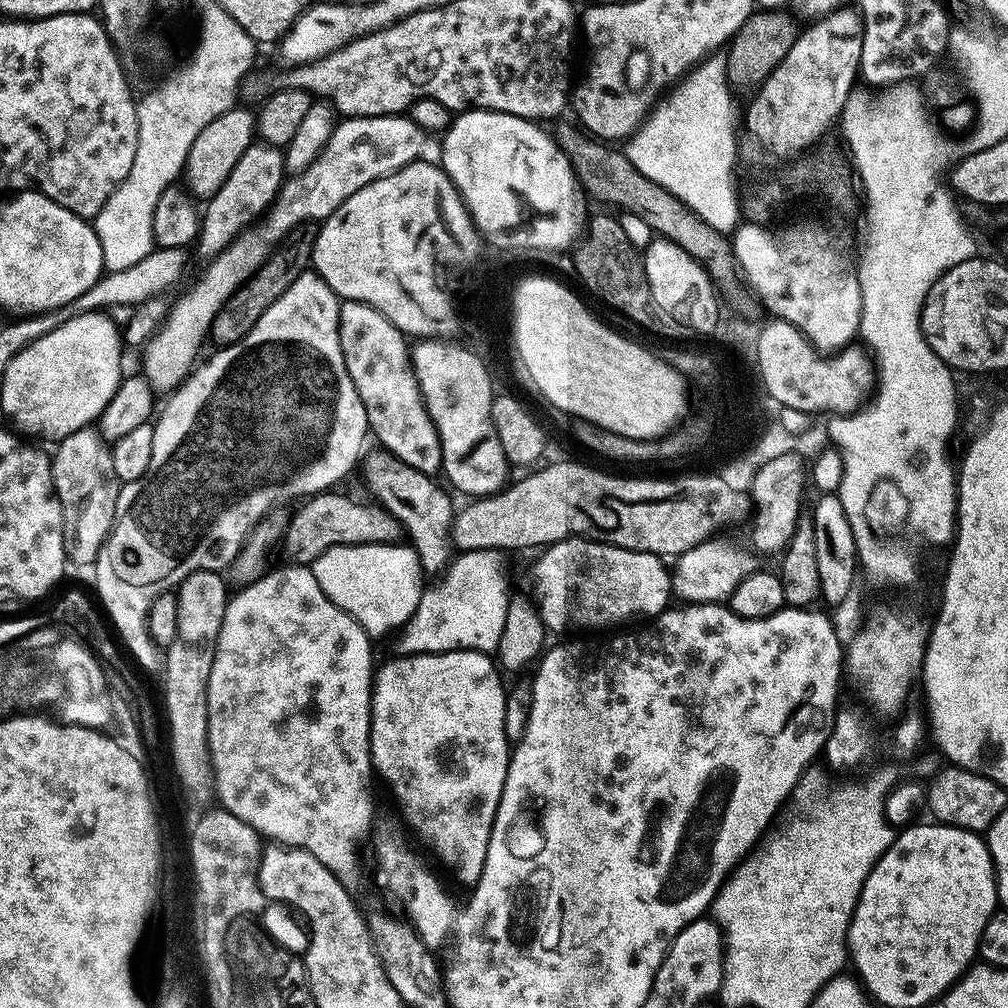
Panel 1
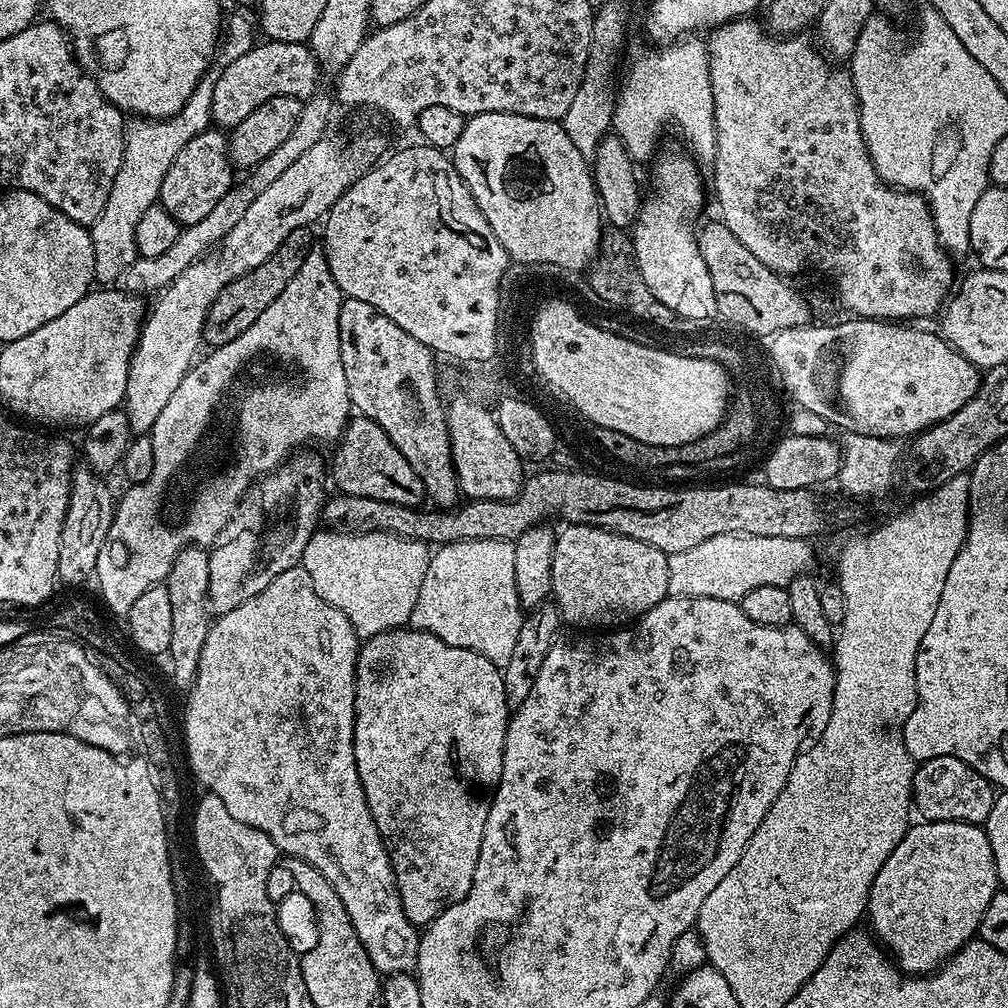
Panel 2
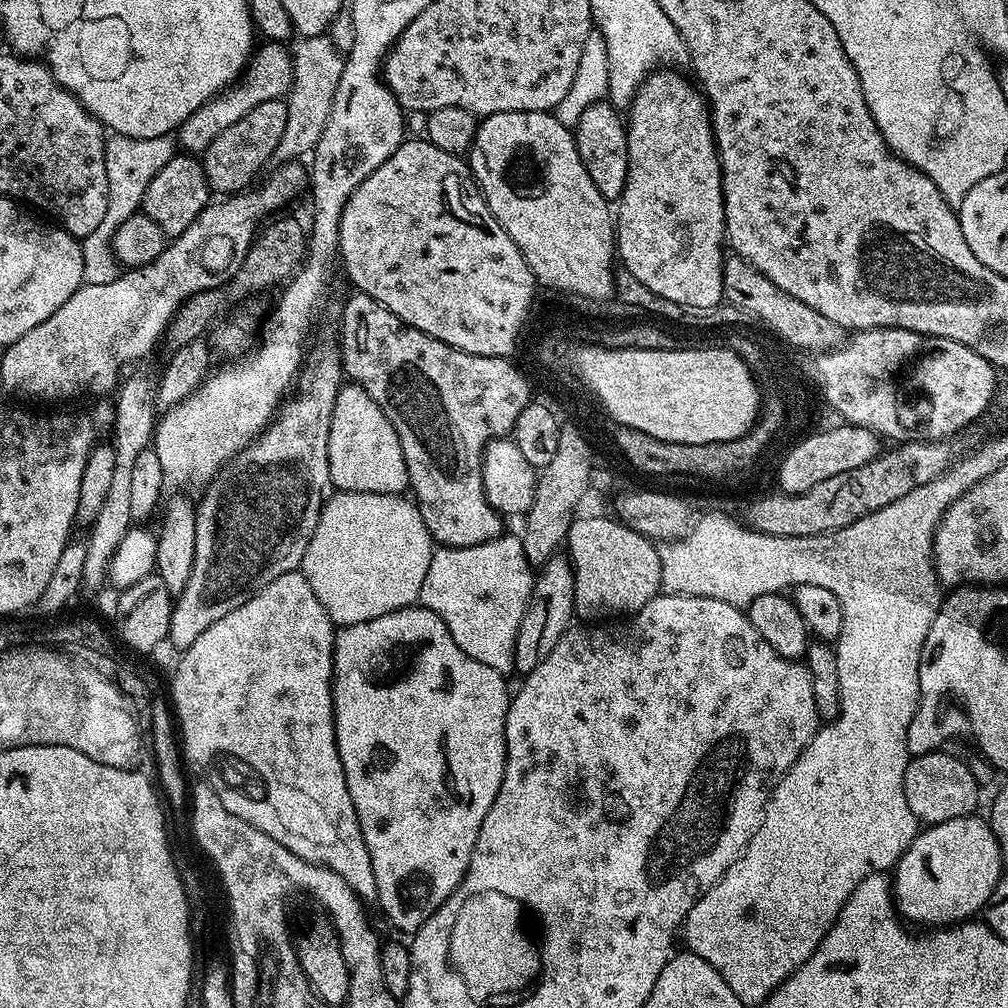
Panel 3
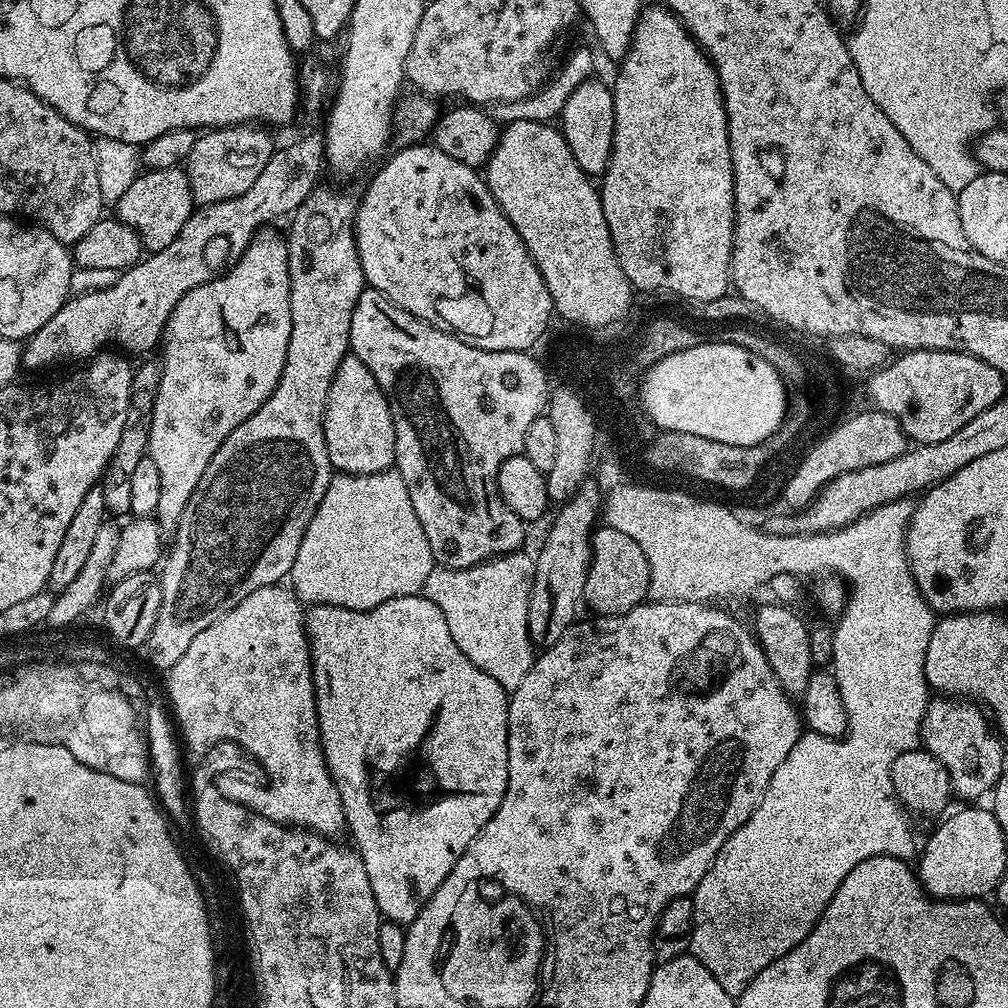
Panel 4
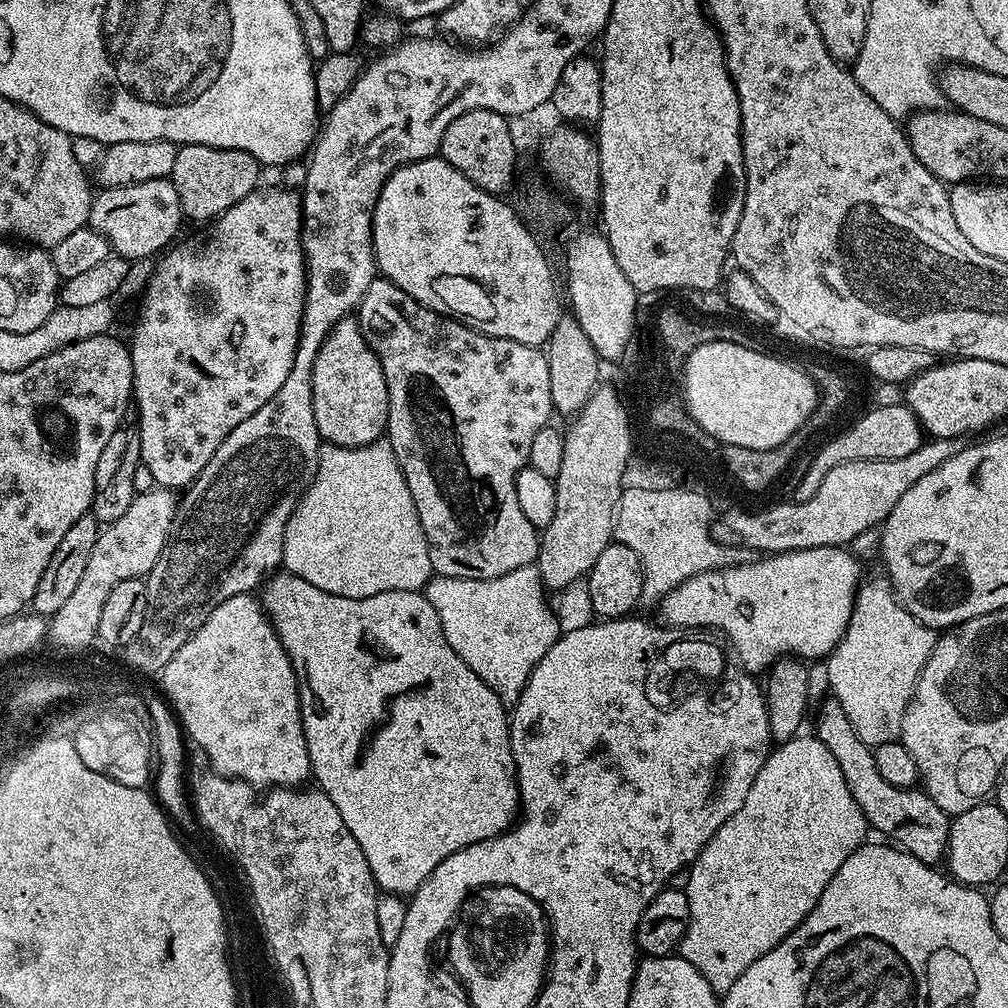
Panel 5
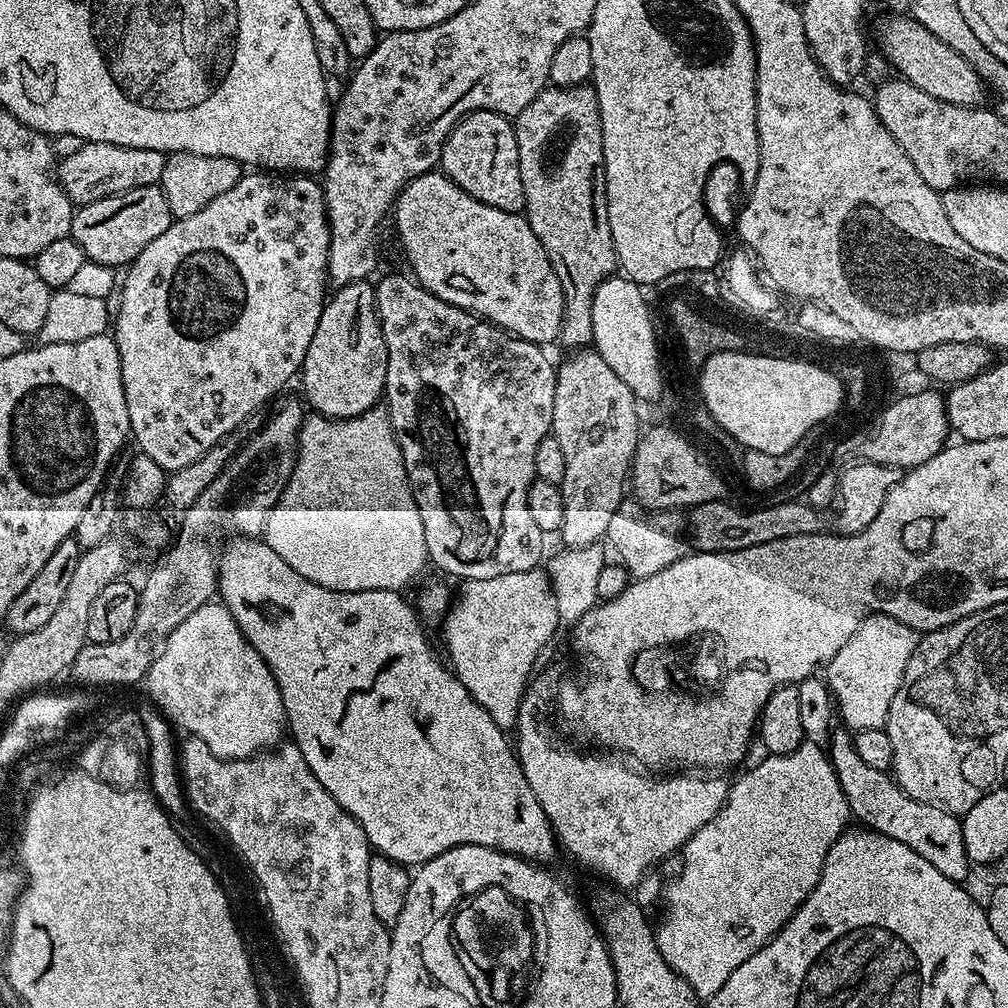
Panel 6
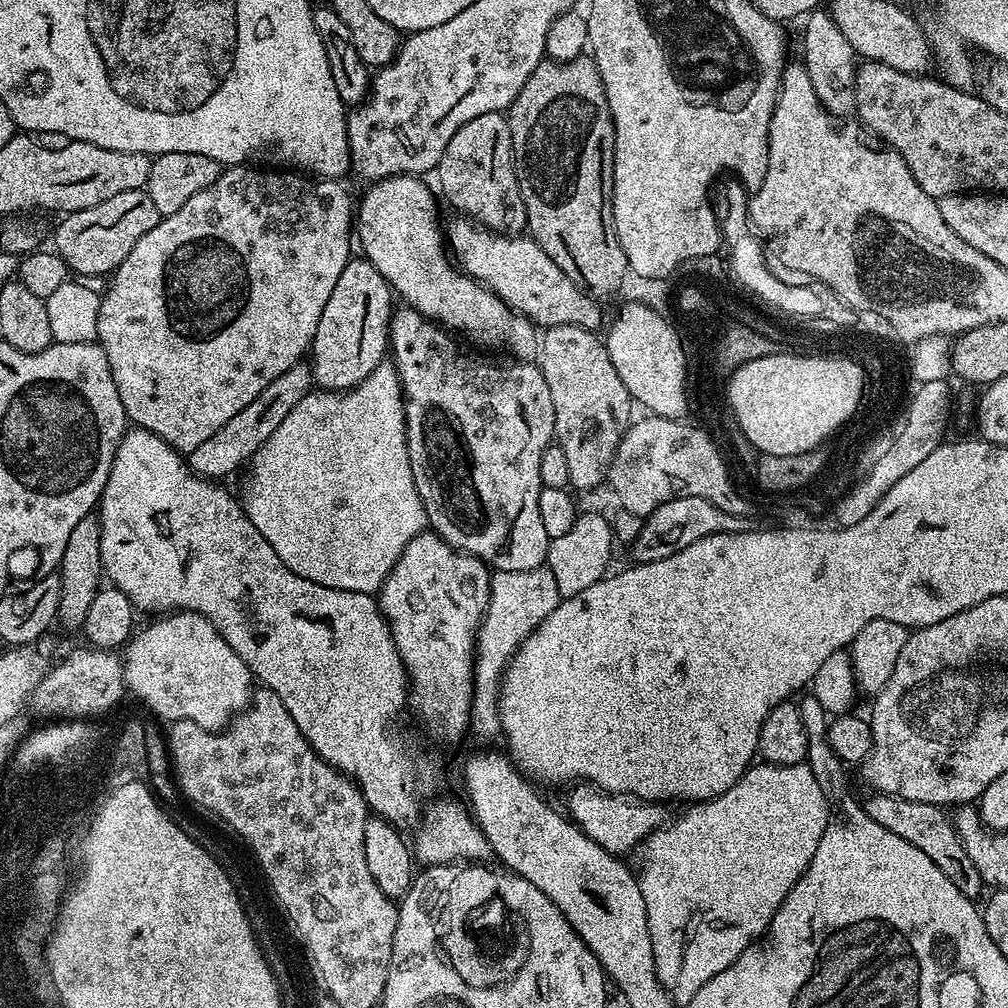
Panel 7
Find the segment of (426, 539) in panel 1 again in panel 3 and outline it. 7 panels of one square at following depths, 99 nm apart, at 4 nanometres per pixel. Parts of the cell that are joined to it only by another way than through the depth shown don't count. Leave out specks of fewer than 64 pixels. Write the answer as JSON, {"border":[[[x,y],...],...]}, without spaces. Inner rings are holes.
{"border":[[[341,383],[340,392],[334,398],[328,461],[333,489],[399,496],[408,488],[408,471],[406,458],[402,454],[402,442],[398,442],[398,434],[386,418],[382,406],[378,406],[378,402],[374,402],[374,398],[366,394],[361,384]]]}

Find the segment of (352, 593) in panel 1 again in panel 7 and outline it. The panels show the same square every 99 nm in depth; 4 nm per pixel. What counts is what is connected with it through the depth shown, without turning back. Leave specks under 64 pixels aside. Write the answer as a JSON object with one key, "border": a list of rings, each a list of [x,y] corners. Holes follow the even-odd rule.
{"border":[[[383,362],[358,386],[349,388],[347,392],[326,392],[313,390],[286,414],[285,420],[266,438],[266,442],[254,453],[247,469],[248,481],[244,484],[244,496],[242,503],[244,511],[248,513],[250,522],[274,546],[274,554],[286,562],[286,566],[294,574],[306,578],[315,584],[341,588],[347,592],[367,592],[369,594],[379,593],[384,579],[390,574],[390,570],[398,562],[402,550],[420,532],[425,531],[428,523],[428,515],[424,512],[422,498],[418,494],[418,486],[414,486],[414,474],[410,474],[410,458],[406,446],[406,418],[404,417],[404,393],[400,390],[400,379],[395,367],[391,363]]]}

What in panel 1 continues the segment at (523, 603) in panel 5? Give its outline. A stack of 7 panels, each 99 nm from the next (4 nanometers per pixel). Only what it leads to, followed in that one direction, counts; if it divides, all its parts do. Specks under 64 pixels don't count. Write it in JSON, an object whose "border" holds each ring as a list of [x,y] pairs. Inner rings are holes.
{"border":[[[495,548],[460,552],[444,569],[437,584],[419,593],[414,614],[399,629],[395,651],[402,656],[420,652],[459,652],[480,649],[489,654],[499,646],[510,590],[504,560]]]}

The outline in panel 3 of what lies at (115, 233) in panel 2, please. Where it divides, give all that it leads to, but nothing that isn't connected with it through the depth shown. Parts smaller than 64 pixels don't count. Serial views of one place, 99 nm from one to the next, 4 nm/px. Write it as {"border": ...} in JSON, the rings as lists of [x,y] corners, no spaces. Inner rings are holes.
{"border":[[[109,135],[104,142],[104,153],[106,154],[106,182],[108,183],[108,201],[106,202],[106,218],[88,236],[80,240],[80,249],[82,250],[82,274],[84,283],[101,284],[102,282],[114,282],[122,271],[122,265],[116,261],[116,256],[112,252],[112,235],[130,218],[135,212],[141,211],[146,194],[146,186],[154,182],[154,174],[170,162],[170,158],[177,155],[178,148],[171,135],[159,136],[158,138],[130,138],[129,136]]]}

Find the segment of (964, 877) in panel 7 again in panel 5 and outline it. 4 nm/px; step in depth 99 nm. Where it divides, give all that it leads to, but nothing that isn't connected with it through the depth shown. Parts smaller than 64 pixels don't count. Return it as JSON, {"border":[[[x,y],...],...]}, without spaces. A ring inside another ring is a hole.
{"border":[[[828,694],[819,701],[818,708],[820,713],[816,716],[814,735],[822,742],[822,746],[826,746],[826,750],[830,750],[830,754],[834,754],[850,794],[854,794],[854,800],[868,819],[869,829],[876,831],[877,828],[884,835],[881,837],[887,838],[895,847],[903,848],[914,858],[933,866],[939,865],[948,850],[952,825],[948,813],[943,812],[927,792],[916,788],[899,788],[878,774],[878,762],[874,762],[873,749],[862,742],[858,730],[850,722],[846,710],[842,710],[842,702],[838,702],[836,696]]]}

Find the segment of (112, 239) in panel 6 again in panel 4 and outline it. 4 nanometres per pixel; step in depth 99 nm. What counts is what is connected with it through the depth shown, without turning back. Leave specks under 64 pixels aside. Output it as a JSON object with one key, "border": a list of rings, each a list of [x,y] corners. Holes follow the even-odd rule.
{"border":[[[183,167],[141,171],[130,184],[130,190],[126,190],[126,194],[122,194],[122,198],[118,198],[114,205],[115,215],[140,235],[140,243],[149,253],[166,250],[166,246],[178,238],[182,226],[186,226],[193,211],[188,173]]]}

